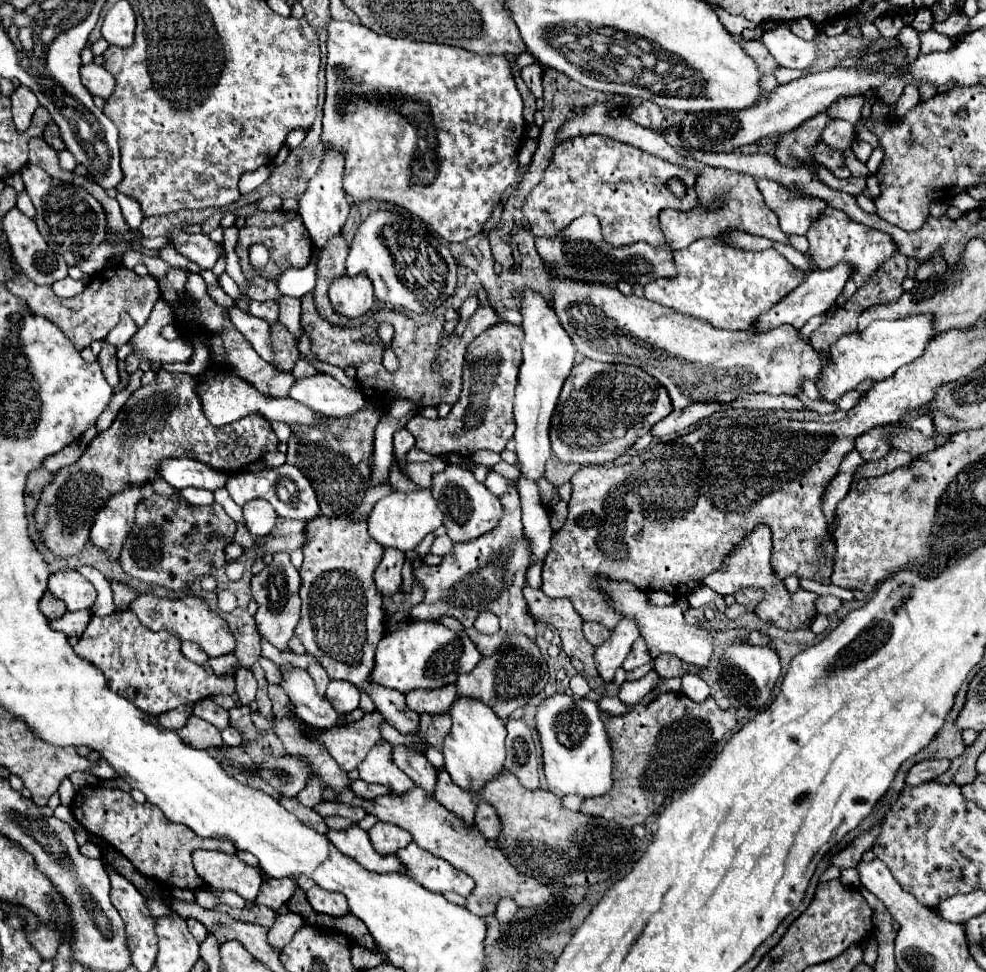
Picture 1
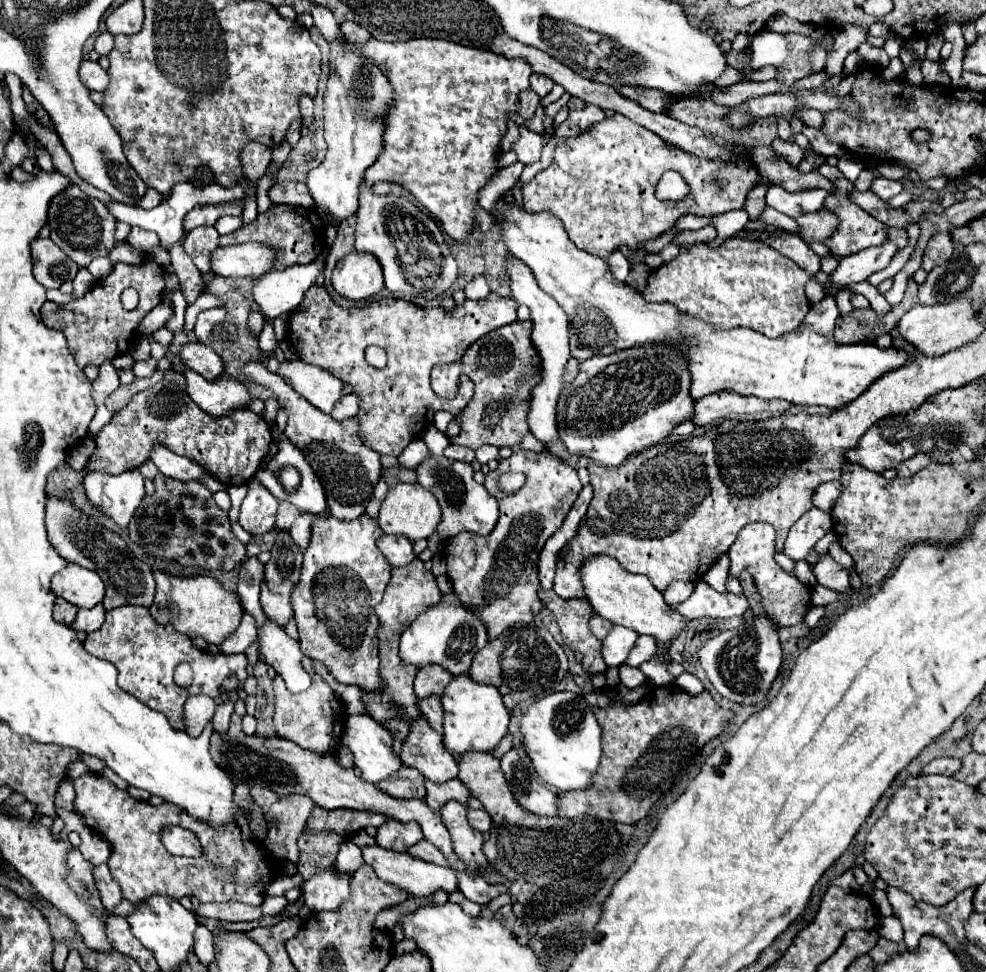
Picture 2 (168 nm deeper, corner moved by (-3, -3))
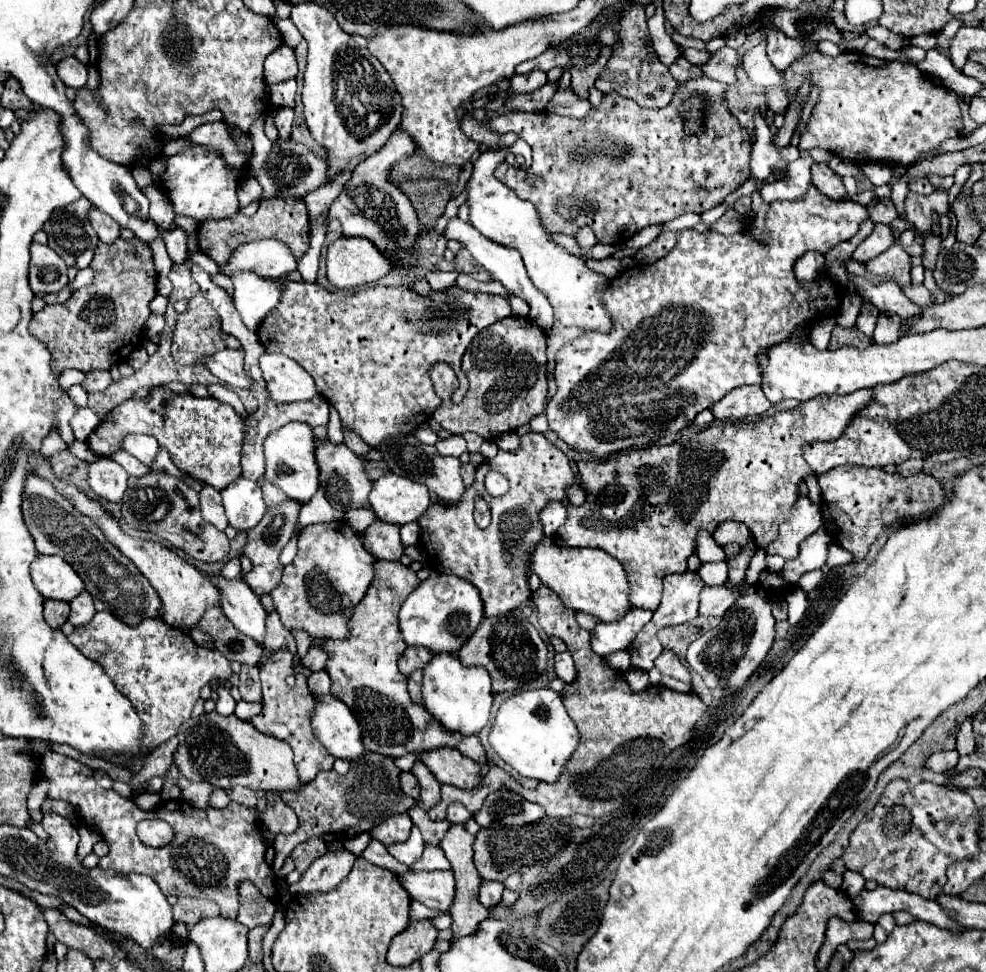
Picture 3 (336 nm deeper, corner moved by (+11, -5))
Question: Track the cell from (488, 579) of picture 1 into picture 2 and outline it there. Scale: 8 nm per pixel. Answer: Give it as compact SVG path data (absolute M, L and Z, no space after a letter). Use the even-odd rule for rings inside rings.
M514 452L510 458L500 460L498 468L486 474L484 482L486 490L490 496L494 496L500 502L500 518L496 528L488 536L476 536L476 534L456 534L456 538L448 538L444 544L450 544L450 552L446 554L446 564L448 564L448 578L452 582L454 592L460 596L460 600L470 606L472 610L478 612L482 622L488 626L488 638L494 640L500 636L508 626L512 624L528 624L534 620L534 616L540 612L542 602L538 598L538 556L540 550L544 548L546 540L562 526L568 510L576 502L582 482L578 478L578 472L564 464L558 456L552 452ZM504 472L524 472L526 474L526 484L516 492L516 494L504 494L498 488L498 476Z

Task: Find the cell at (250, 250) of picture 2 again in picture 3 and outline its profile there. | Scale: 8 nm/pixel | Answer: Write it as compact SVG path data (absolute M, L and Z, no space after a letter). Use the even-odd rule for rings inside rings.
M270 238L270 240L252 240L248 244L240 244L228 258L226 264L220 266L220 272L232 276L236 272L254 272L262 278L278 278L296 268L296 260L286 244Z

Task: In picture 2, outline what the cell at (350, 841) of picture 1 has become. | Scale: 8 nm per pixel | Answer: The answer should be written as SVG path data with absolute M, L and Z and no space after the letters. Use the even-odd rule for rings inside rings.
M364 846L362 848L362 856L364 856L366 864L374 866L374 870L376 870L380 880L392 882L392 884L404 888L406 892L410 892L412 896L432 896L438 890L444 890L444 892L458 890L458 882L456 882L454 870L442 868L442 866L436 866L436 864L428 864L428 862L422 862L422 860L416 860L416 858L412 858L406 852L400 854L400 852L384 850L380 846Z

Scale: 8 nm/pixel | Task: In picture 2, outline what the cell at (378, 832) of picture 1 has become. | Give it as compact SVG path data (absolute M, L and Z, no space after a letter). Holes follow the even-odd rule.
M394 818L386 820L380 828L378 828L378 836L376 842L378 846L386 848L386 850L394 850L394 852L406 852L412 844L420 842L422 830L420 826L416 826L416 822L396 822Z

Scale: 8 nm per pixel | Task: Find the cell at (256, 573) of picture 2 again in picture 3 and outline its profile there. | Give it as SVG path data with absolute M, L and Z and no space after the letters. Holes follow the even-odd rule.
M232 558L224 564L222 568L222 576L226 580L236 580L236 578L242 578L242 568L240 568L240 560L238 558Z

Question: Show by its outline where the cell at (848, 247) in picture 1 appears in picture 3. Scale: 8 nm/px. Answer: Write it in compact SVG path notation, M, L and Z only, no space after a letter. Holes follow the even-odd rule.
M814 164L812 166L812 184L830 200L842 200L846 196L846 188L834 172L830 172L828 164Z

